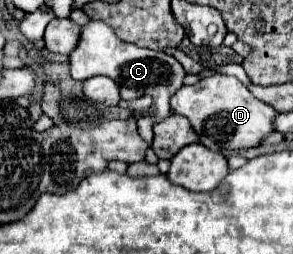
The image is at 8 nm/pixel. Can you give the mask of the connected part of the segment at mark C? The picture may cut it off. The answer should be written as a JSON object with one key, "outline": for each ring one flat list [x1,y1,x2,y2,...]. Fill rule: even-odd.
{"outline":[[89,21,81,27,81,37,77,49,69,55,69,65,71,65,71,77,79,81,85,81,95,75,111,77,121,87,121,97,125,101,139,99,141,95,151,95,157,105,151,117,155,117,157,121,163,121,165,117,171,115,169,99,183,85,185,77,185,71,175,57,163,51,141,49,133,43,125,43,103,21]]}

